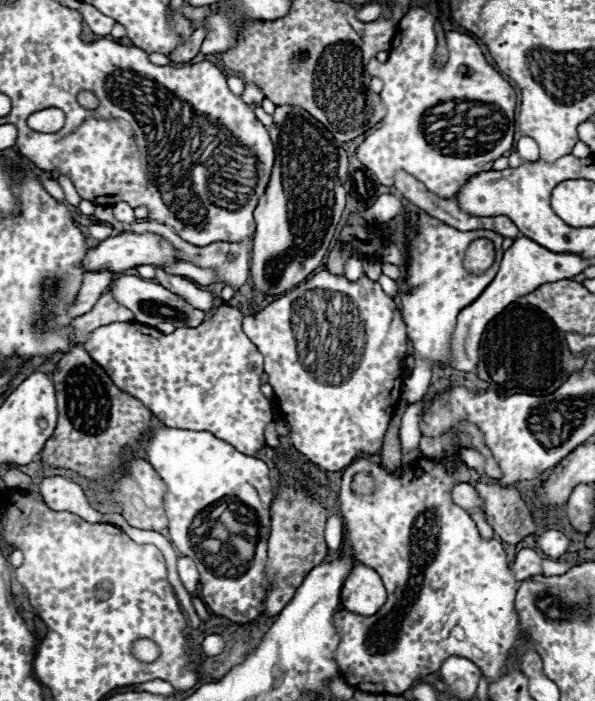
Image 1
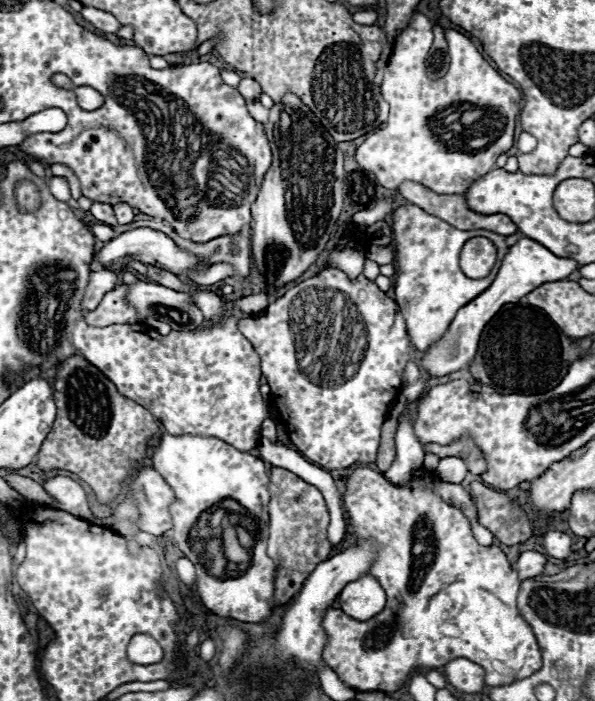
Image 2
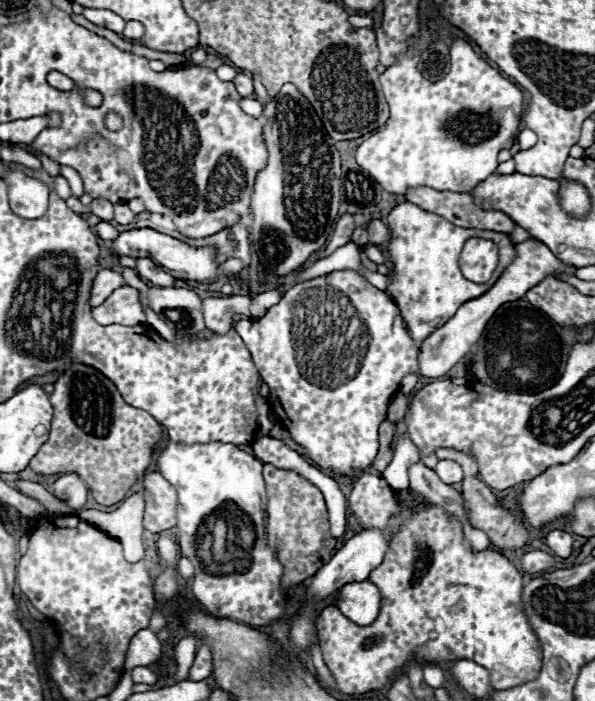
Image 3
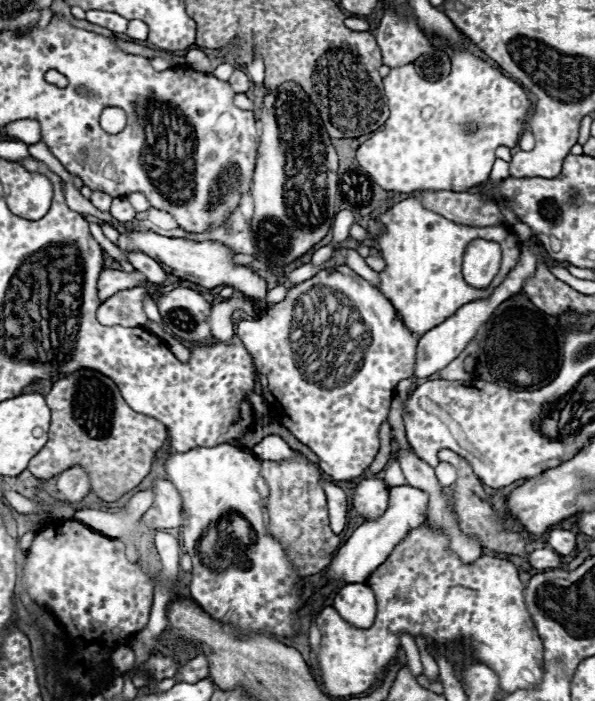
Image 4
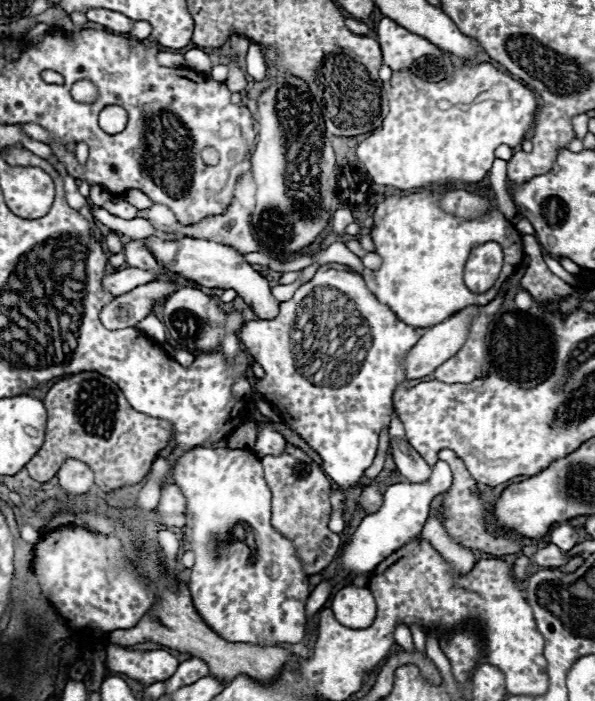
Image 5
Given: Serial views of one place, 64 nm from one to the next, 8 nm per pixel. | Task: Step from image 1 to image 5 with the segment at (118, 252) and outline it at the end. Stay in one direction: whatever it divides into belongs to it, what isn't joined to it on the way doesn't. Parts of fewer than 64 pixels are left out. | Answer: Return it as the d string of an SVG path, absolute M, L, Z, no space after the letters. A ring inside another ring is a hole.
M156 236L144 238L142 244L154 254L154 258L160 264L174 264L174 272L184 276L186 280L198 282L206 288L234 288L238 296L242 296L254 314L262 320L272 320L278 312L278 302L270 294L268 280L260 276L248 262L244 262L242 254L238 254L234 248L212 242L212 240L198 240L198 238L182 238L182 240L162 240Z

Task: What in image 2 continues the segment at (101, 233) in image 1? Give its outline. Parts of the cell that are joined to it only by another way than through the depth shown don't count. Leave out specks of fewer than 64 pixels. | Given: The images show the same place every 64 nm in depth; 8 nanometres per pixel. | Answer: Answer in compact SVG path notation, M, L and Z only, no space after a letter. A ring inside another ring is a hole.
M94 224L90 230L92 230L94 238L98 238L100 242L108 242L108 240L112 240L112 236L114 236L112 226L108 226L108 224Z

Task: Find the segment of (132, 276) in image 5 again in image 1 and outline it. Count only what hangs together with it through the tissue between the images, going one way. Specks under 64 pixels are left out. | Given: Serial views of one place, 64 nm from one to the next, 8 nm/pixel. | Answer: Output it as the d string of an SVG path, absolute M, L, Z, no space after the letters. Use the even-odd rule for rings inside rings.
M86 272L74 302L68 308L68 314L72 318L76 318L76 316L82 316L84 312L88 312L88 308L92 308L92 304L96 304L100 294L104 290L108 290L108 286L112 284L112 278L114 278L112 272Z

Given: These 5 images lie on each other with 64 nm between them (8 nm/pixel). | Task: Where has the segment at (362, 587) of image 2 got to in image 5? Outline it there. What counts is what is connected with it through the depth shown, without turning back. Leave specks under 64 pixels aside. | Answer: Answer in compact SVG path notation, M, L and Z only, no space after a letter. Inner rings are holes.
M346 586L332 598L332 612L348 628L368 628L376 618L376 604L368 588Z

